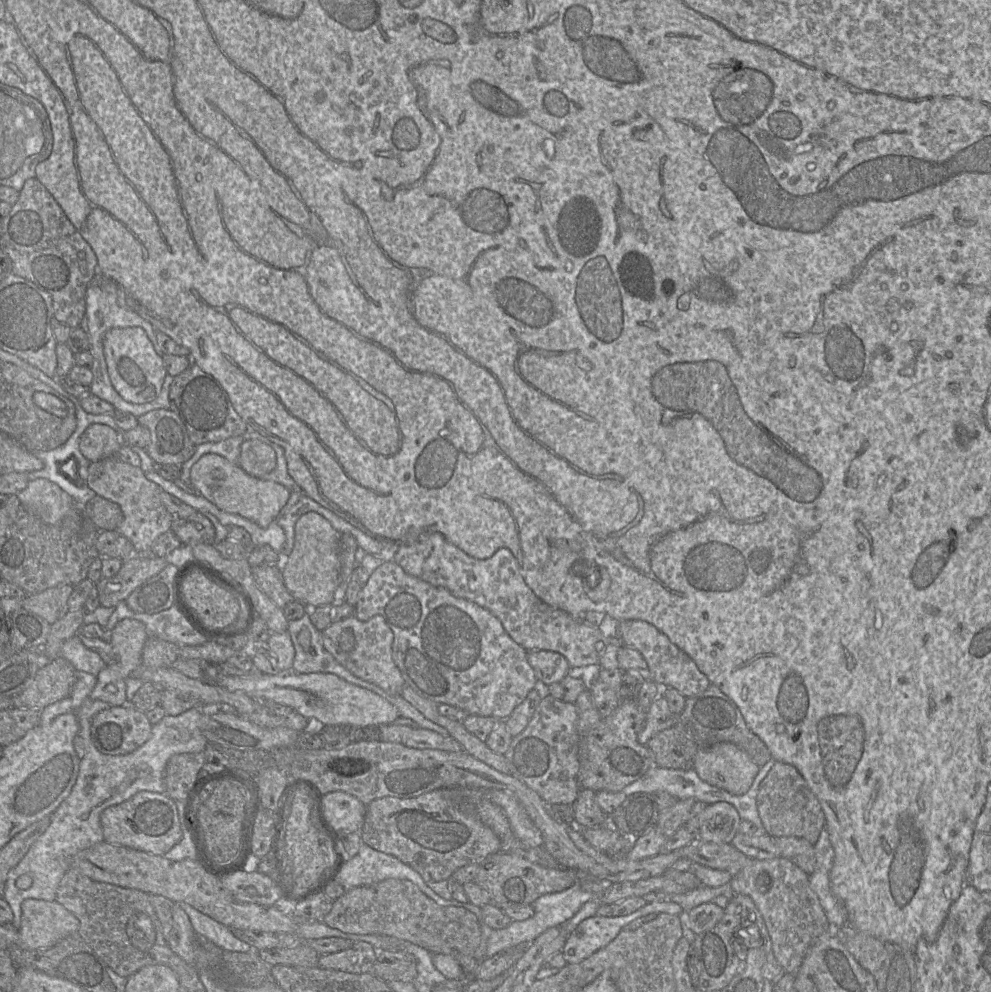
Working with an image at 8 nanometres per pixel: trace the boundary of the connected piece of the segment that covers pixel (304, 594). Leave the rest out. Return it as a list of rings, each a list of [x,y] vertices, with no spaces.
[[[316,512],[302,515],[295,525],[295,544],[290,556],[282,561],[282,577],[295,601],[315,608],[338,601],[341,593],[340,534]]]

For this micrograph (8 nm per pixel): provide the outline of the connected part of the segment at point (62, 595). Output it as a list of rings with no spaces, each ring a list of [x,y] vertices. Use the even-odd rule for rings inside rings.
[[[58,585],[37,594],[26,595],[22,599],[22,608],[53,624],[69,611],[68,598],[73,589],[72,585]]]

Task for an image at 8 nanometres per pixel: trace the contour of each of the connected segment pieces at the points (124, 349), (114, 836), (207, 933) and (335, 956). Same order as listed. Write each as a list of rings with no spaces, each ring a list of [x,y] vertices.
[[[142,328],[110,329],[105,334],[103,349],[110,381],[125,401],[133,404],[144,404],[157,398],[168,373],[163,358],[155,352],[151,341]]]
[[[139,791],[128,800],[107,807],[100,814],[104,841],[164,856],[183,837],[175,800],[166,793]]]
[[[180,902],[179,905],[188,915],[199,939],[212,942],[224,952],[248,952],[252,949],[248,943],[237,938],[228,926],[217,922],[185,902]]]
[[[355,942],[346,950],[320,955],[318,967],[361,974],[370,971],[377,959],[378,950],[367,942]]]

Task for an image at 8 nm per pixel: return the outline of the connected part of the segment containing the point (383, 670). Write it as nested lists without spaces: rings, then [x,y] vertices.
[[[375,615],[368,621],[360,621],[355,616],[348,617],[339,622],[334,622],[322,631],[324,648],[335,660],[349,670],[356,677],[373,683],[391,695],[400,695],[405,681],[392,658],[392,644],[394,634],[387,625],[384,617]]]

